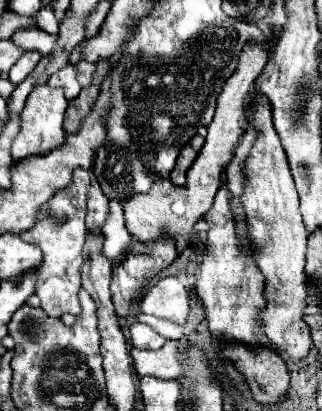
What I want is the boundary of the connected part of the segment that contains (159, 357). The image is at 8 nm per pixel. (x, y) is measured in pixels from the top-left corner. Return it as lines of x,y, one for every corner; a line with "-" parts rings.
166,341
166,345
158,351
132,349
134,369
138,377
150,375
156,379
176,379
182,373
178,351
180,351
178,341

